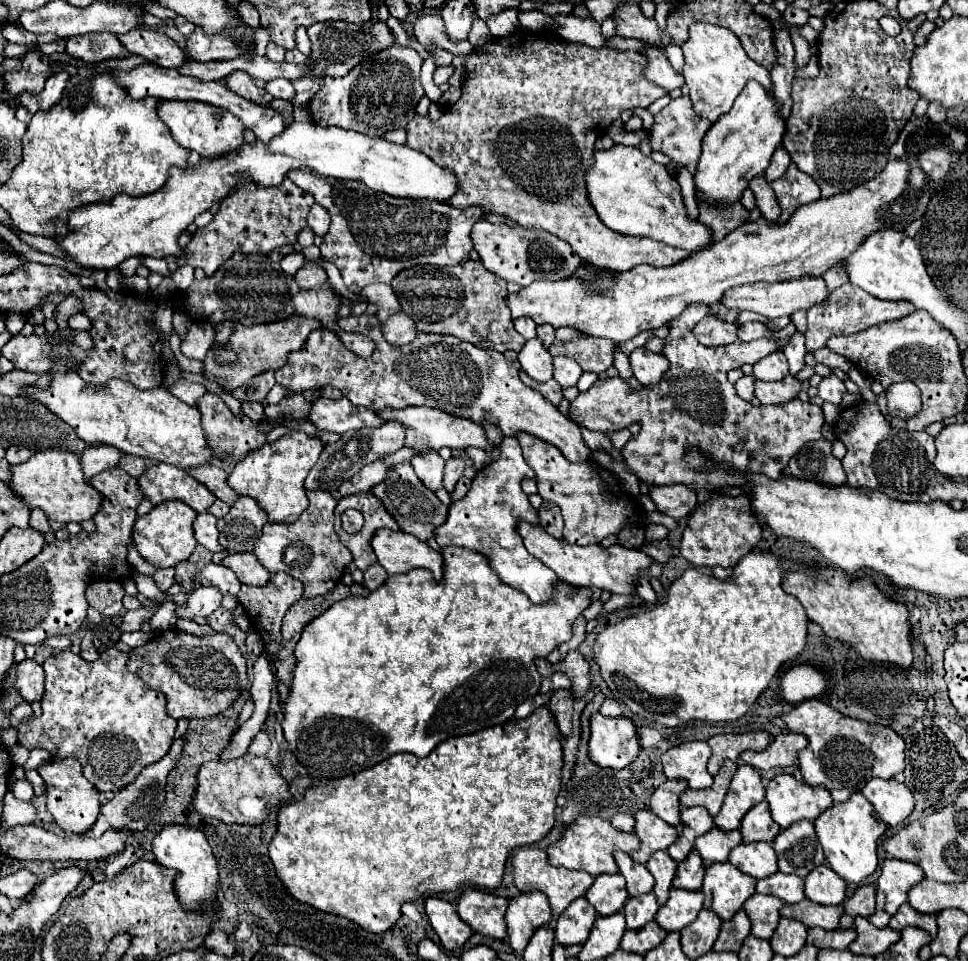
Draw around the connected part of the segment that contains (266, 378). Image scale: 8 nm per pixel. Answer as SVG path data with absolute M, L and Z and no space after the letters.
M264 371L250 381L246 381L242 387L238 387L232 395L238 401L264 401L266 393L274 387L274 371Z

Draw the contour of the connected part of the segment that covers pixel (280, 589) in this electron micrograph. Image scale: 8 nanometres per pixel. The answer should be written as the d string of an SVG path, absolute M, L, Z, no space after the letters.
M288 573L272 575L264 587L242 585L242 589L238 593L238 601L246 609L246 615L248 615L250 623L252 623L252 627L260 633L260 637L264 641L264 653L266 655L274 655L280 649L280 643L282 643L282 635L280 635L282 619L284 619L288 607L302 597L302 589L304 589L302 583L296 581L294 577L290 577Z

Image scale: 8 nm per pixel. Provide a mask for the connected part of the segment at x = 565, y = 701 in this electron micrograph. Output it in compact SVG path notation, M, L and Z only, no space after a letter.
M570 689L554 691L554 695L548 699L546 707L556 717L556 725L558 725L560 735L568 737L570 729L572 729L572 707L574 707L574 699L572 699Z

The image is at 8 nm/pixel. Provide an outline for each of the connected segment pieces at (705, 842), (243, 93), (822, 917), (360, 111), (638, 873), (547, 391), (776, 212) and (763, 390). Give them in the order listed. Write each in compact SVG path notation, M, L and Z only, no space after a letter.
M714 827L712 831L708 831L696 839L696 851L700 853L704 865L710 867L712 863L728 861L730 851L740 843L742 843L742 835L738 829L724 833Z
M234 71L232 75L226 77L226 83L228 83L230 91L238 93L240 97L244 97L248 101L254 101L254 103L264 105L264 107L272 103L272 95L266 93L266 89L256 87L252 77L248 73L244 73L244 71Z
M804 899L796 905L784 905L780 909L782 917L788 919L796 919L802 921L806 927L822 927L822 929L838 929L838 921L844 913L842 905L836 907L826 907L826 905L818 905L810 899Z
M392 45L360 61L344 77L328 77L316 97L312 97L312 119L320 127L346 127L364 135L382 137L386 131L406 127L416 115L416 105L424 95L420 85L422 57L412 47Z
M616 851L614 853L614 859L620 867L620 873L626 877L626 889L628 889L628 895L630 897L636 897L636 895L644 895L644 893L650 893L652 887L654 887L654 877L650 875L650 871L640 865L640 863L634 863L630 859L630 855L622 853L622 851Z
M520 371L520 379L524 381L524 385L528 385L528 387L540 391L550 403L554 403L554 405L560 403L560 399L562 399L562 387L560 387L554 379L546 381L546 383L538 383L538 381L534 381L532 377L528 377L524 371Z
M764 173L756 175L752 181L750 181L750 191L754 193L754 199L756 199L756 209L760 211L760 215L770 221L770 223L776 223L776 219L780 217L780 205L772 193L772 187L770 183L764 179Z
M786 375L782 381L776 381L770 385L764 383L764 387L756 387L754 395L762 405L778 405L778 403L786 403L792 401L798 391L800 391L802 383L796 381L792 375Z

